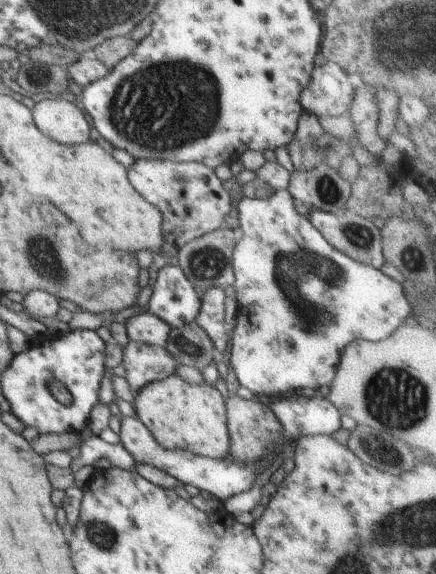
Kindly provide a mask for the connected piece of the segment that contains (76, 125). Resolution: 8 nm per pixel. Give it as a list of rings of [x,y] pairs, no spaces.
[[[48,98],[35,103],[32,109],[38,131],[50,135],[62,145],[90,142],[90,125],[75,103],[66,99]]]

